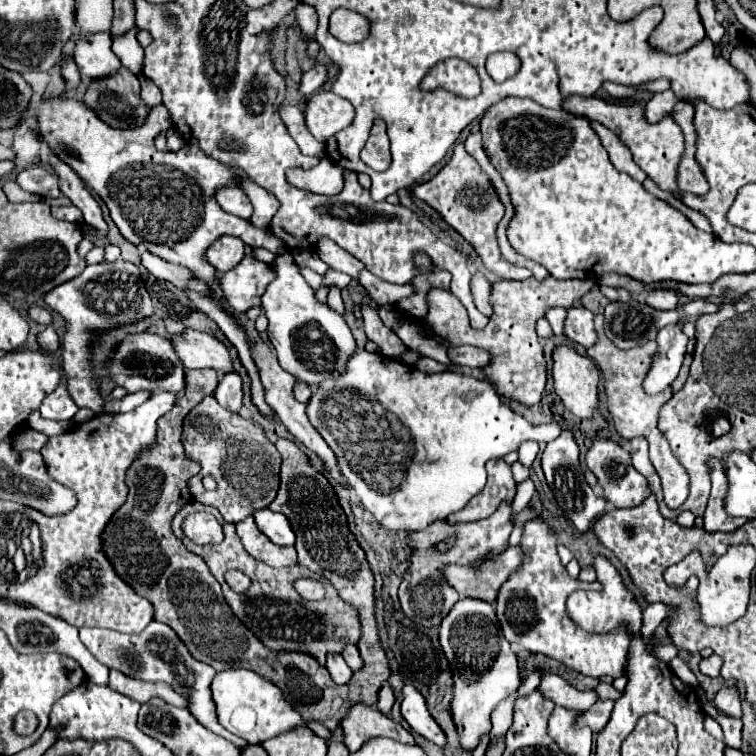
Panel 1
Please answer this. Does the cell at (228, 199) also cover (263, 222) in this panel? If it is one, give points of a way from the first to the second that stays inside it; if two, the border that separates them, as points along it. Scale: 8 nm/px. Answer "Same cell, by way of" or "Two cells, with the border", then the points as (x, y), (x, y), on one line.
Two cells, with the border (239, 188), (243, 190), (245, 194), (247, 194), (249, 200), (251, 201), (251, 204), (253, 205), (254, 214), (252, 215), (252, 221)

